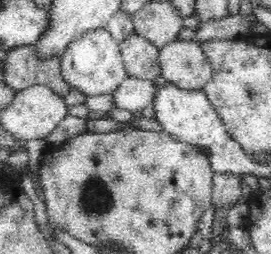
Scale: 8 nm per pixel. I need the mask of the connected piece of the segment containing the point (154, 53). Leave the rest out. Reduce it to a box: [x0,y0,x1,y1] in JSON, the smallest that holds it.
[119,31,161,81]

